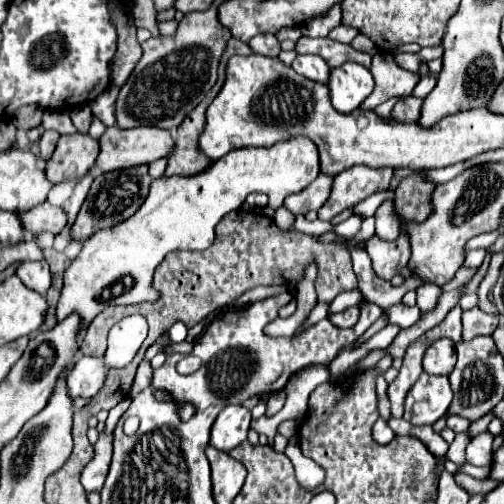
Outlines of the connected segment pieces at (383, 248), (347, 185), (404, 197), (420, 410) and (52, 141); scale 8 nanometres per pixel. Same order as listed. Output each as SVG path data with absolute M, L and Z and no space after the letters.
M404 231L392 243L380 241L374 235L366 243L366 251L372 257L374 273L384 281L390 281L396 273L400 273L400 269L404 269L410 259L410 245L408 245L408 237L404 235Z
M354 165L334 177L334 187L330 199L318 211L320 221L330 221L344 209L352 209L356 203L364 201L368 195L384 191L390 187L394 169L368 169L368 165Z
M424 173L406 177L398 189L396 189L396 209L400 211L400 215L408 221L424 221L430 211L430 195L432 195L432 187L434 183L426 183L424 181Z
M422 373L406 395L404 419L412 425L434 425L448 411L452 397L448 377Z
M52 129L42 133L42 137L40 137L40 151L42 151L40 157L42 157L42 159L48 159L48 157L52 155L58 137L60 137L60 133L58 133L58 131L52 131Z

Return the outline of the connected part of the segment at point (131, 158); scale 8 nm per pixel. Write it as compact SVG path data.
M110 127L102 135L102 151L96 161L96 169L100 173L108 173L108 171L118 171L118 169L128 169L132 165L150 165L158 159L168 157L172 147L174 147L174 139L170 131L164 131L158 127L134 127L134 129Z

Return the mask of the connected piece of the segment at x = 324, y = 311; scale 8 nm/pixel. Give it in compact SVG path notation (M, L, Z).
M318 303L318 305L310 311L310 315L308 315L306 321L302 323L302 327L298 327L296 333L302 333L304 329L308 329L308 325L316 325L316 321L322 321L326 315L328 315L328 305L326 305L326 303Z

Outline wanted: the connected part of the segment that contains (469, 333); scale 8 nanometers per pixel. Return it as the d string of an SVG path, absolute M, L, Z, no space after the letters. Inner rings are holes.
M474 307L462 313L462 327L462 341L470 341L478 335L492 335L498 327L498 317L484 313L480 307Z

